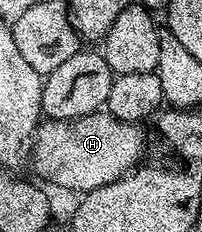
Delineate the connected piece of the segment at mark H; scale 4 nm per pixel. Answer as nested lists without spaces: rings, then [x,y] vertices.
[[[107,111],[69,121],[41,120],[32,137],[30,169],[32,165],[41,182],[49,181],[60,189],[73,189],[76,195],[106,187],[141,164],[144,128],[143,124],[123,121]]]

